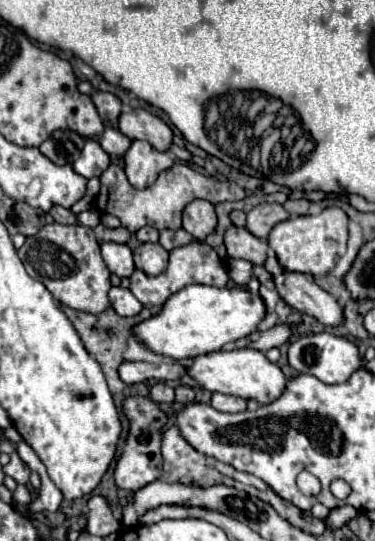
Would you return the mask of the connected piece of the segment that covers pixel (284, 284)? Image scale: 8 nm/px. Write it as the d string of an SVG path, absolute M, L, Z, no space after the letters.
M282 271L274 278L275 290L261 288L259 294L267 307L267 314L275 312L279 301L283 301L293 311L309 314L325 326L341 326L345 322L343 306L337 298L315 284L307 274Z

